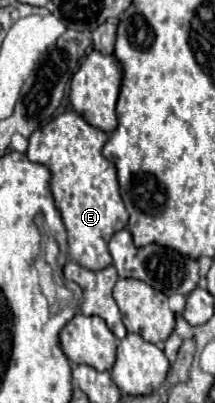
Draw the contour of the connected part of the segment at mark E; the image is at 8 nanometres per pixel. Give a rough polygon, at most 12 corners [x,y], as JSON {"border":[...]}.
{"border":[[70,110],[34,130],[70,260],[112,264],[128,226],[108,134]]}

